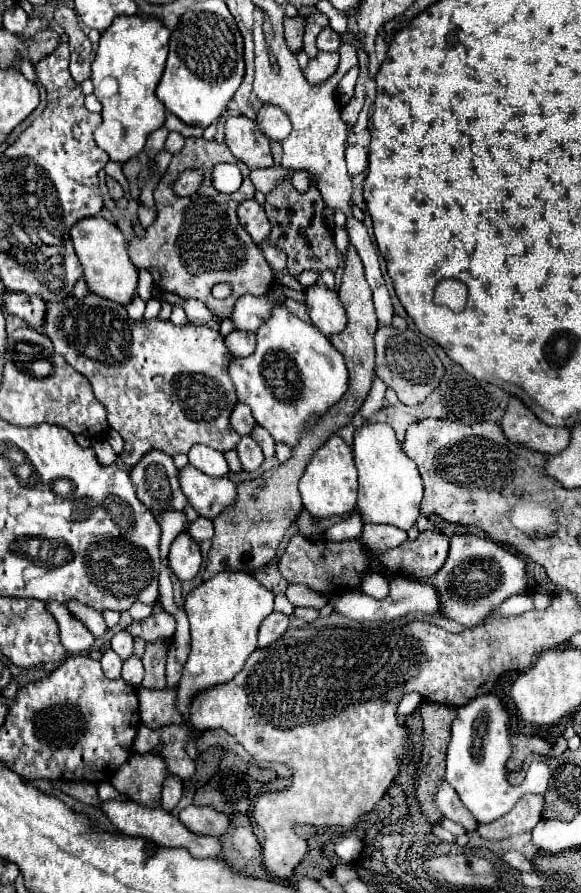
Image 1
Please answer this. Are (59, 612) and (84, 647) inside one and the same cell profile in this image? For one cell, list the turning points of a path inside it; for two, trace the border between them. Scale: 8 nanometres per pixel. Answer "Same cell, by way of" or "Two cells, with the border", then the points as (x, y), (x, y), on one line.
Same cell, by way of (74, 641)

